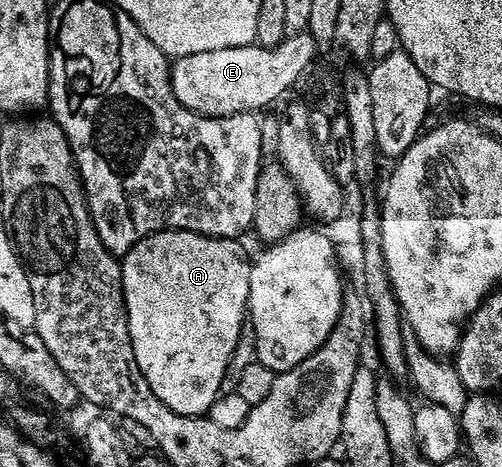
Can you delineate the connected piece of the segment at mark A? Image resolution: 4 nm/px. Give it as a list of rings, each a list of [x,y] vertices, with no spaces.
[[[160,231],[157,235],[143,239],[129,255],[123,256],[124,308],[128,311],[130,337],[132,338],[134,357],[138,361],[138,369],[142,369],[148,387],[154,389],[158,401],[162,401],[179,415],[207,416],[225,390],[224,378],[227,377],[228,366],[231,365],[232,358],[236,355],[236,346],[240,343],[240,334],[246,331],[246,316],[248,315],[252,263],[250,259],[244,256],[242,244],[243,242],[234,239],[211,239],[208,235],[195,235],[189,231]]]

